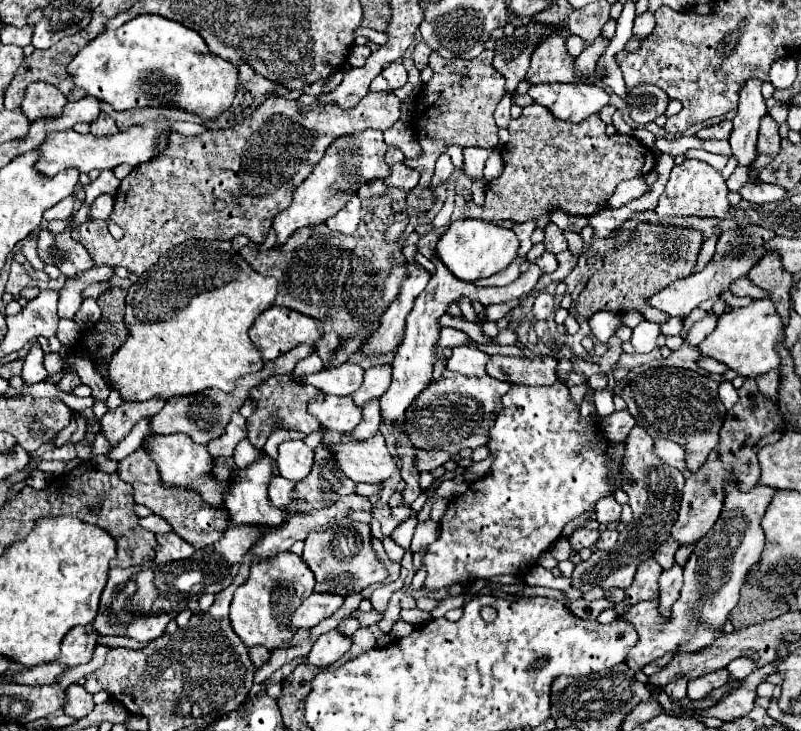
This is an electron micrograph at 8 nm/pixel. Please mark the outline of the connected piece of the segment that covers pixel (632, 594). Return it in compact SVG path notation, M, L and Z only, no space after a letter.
M649 559L639 565L635 573L635 581L629 589L625 589L625 603L639 603L647 599L659 599L659 577L663 573L663 567L655 561Z

